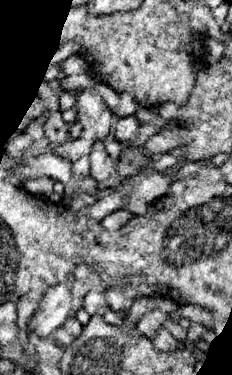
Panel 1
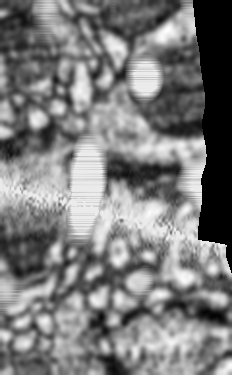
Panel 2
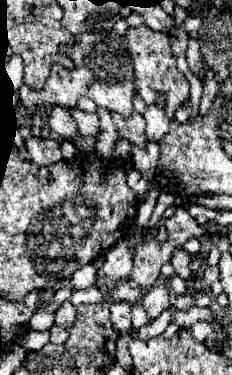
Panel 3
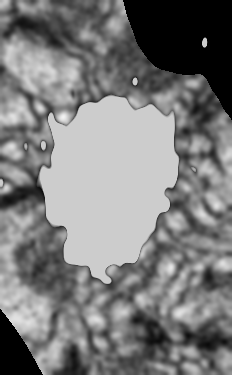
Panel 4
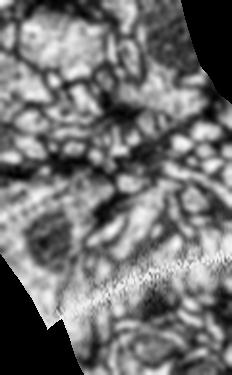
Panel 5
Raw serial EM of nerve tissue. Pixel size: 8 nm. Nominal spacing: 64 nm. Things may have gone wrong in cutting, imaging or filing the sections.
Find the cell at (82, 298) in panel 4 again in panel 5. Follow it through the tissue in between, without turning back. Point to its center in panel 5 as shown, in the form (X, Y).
(144, 210)

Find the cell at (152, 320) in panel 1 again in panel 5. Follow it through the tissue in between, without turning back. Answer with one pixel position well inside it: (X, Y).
(32, 121)

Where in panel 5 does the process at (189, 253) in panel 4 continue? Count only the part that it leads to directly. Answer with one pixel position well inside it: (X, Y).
(209, 237)

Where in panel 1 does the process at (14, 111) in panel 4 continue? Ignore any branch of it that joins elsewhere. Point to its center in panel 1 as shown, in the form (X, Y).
(106, 365)

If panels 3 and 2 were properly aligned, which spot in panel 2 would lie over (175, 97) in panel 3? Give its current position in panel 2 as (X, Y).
(93, 77)

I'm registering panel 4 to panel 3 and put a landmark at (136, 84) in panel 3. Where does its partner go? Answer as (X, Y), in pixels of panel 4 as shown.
(25, 90)

